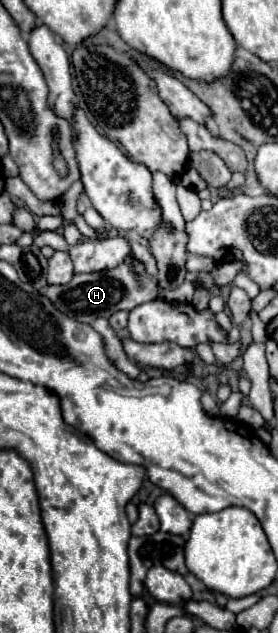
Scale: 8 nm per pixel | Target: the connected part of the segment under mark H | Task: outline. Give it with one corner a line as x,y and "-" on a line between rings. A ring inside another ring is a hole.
133,260
133,264
121,264
113,270
95,272
95,274
75,274
69,284
61,286
47,286
45,296
61,310
65,316
91,324
95,318
103,316
109,318
119,310
133,310
135,306
149,302
157,296
157,282
151,280
145,272
145,268

